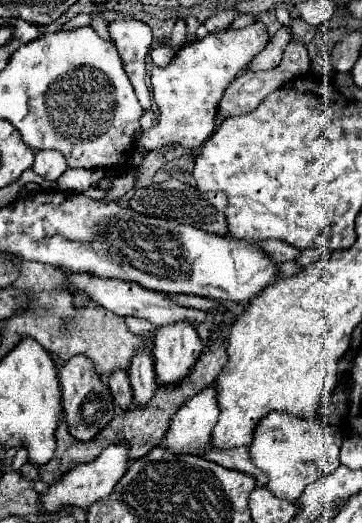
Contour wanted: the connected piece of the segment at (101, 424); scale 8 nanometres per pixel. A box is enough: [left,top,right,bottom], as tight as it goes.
[60,355,116,441]

